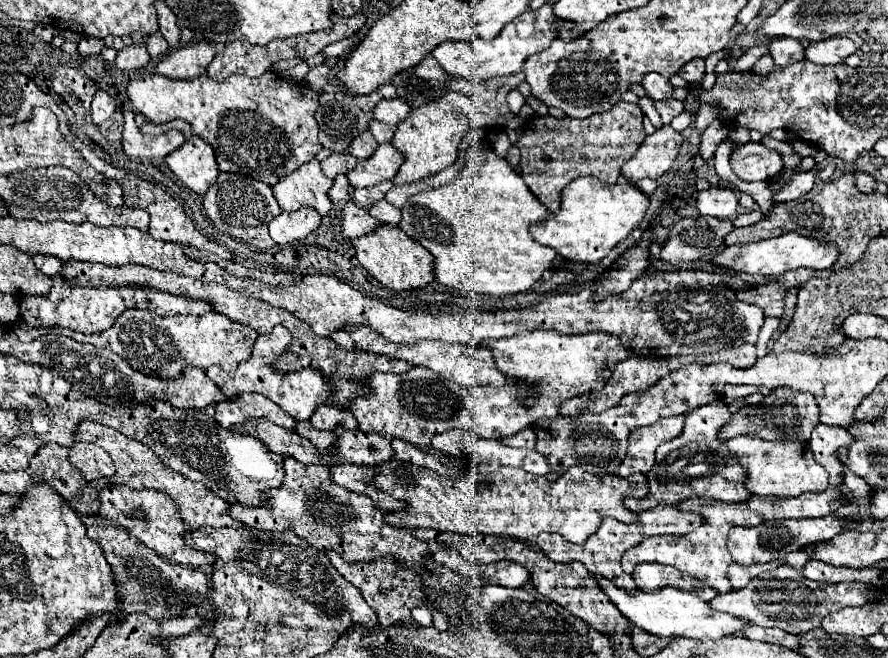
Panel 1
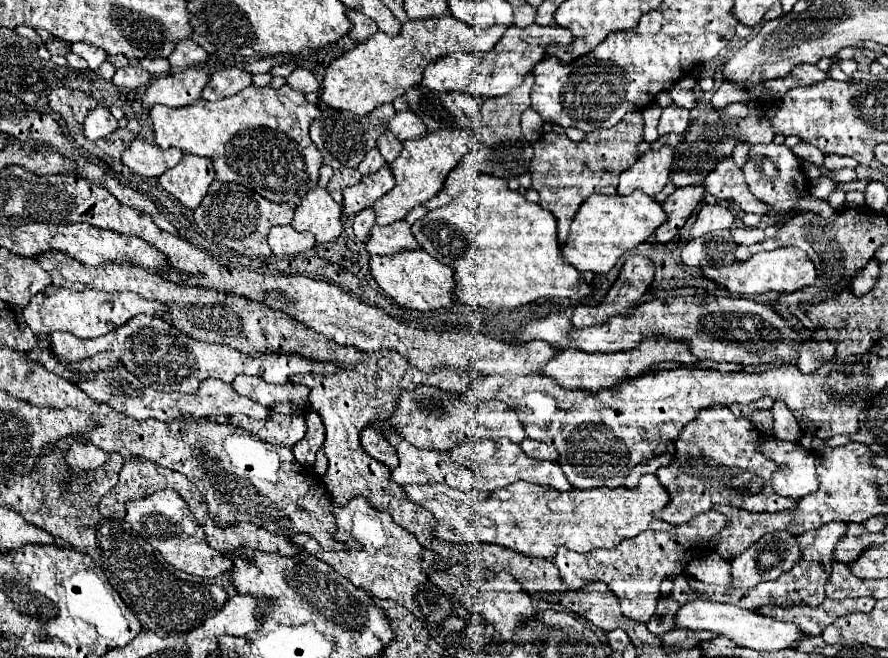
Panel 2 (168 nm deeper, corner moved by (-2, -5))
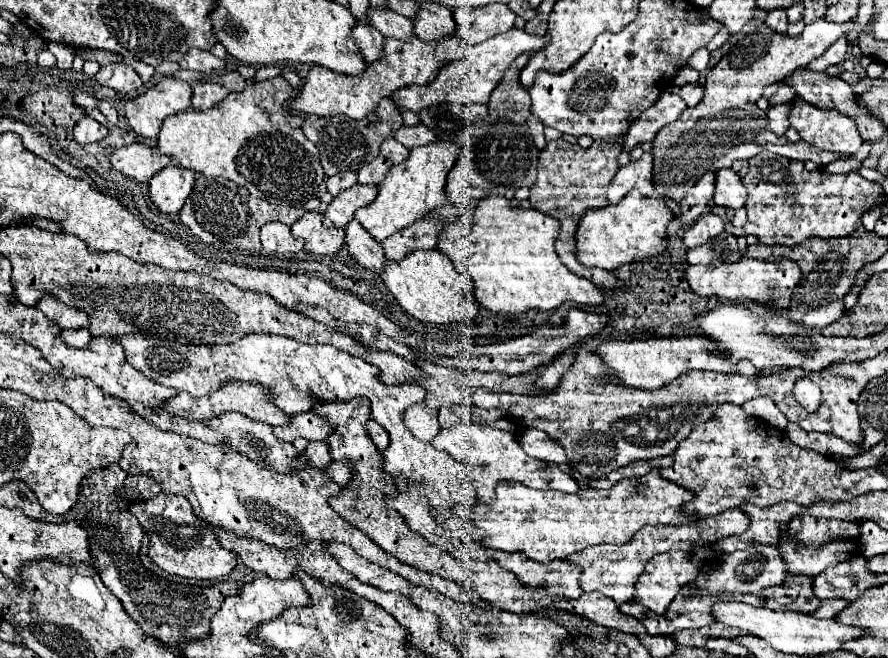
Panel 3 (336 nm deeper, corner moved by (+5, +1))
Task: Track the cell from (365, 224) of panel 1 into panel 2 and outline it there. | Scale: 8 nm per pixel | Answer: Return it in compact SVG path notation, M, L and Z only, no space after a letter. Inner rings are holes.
M395 221L391 225L373 225L369 241L363 243L367 253L391 255L403 249L417 249L415 237L411 235L411 225L407 221ZM373 249L373 251L371 251Z

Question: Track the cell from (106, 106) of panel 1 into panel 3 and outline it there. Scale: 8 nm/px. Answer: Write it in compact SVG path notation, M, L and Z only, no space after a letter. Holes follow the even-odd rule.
M82 117L74 129L74 139L80 143L80 145L88 145L88 143L96 143L100 139L104 139L108 135L108 129L94 121L92 117Z

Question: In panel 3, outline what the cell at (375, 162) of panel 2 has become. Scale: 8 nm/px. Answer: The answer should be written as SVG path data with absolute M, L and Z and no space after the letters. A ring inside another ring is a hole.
M378 157L378 161L372 161L368 165L364 165L360 171L358 171L358 183L362 185L380 185L386 177L386 173L390 171L392 167L392 161L384 159L384 157Z

